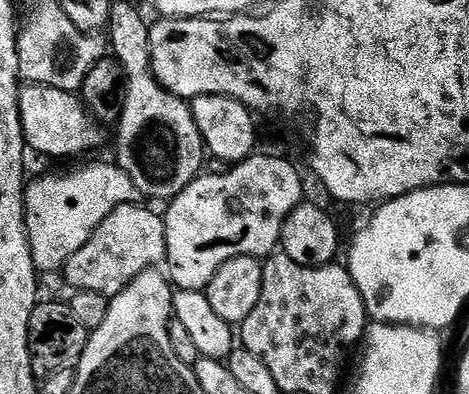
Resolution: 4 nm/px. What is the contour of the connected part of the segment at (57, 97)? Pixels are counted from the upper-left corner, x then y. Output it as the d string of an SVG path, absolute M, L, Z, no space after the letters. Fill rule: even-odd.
M28 83L19 94L19 113L23 123L23 139L32 153L40 152L43 156L79 156L97 147L103 136L102 130L98 128L100 125L92 119L84 101L76 93L51 88L48 84Z

